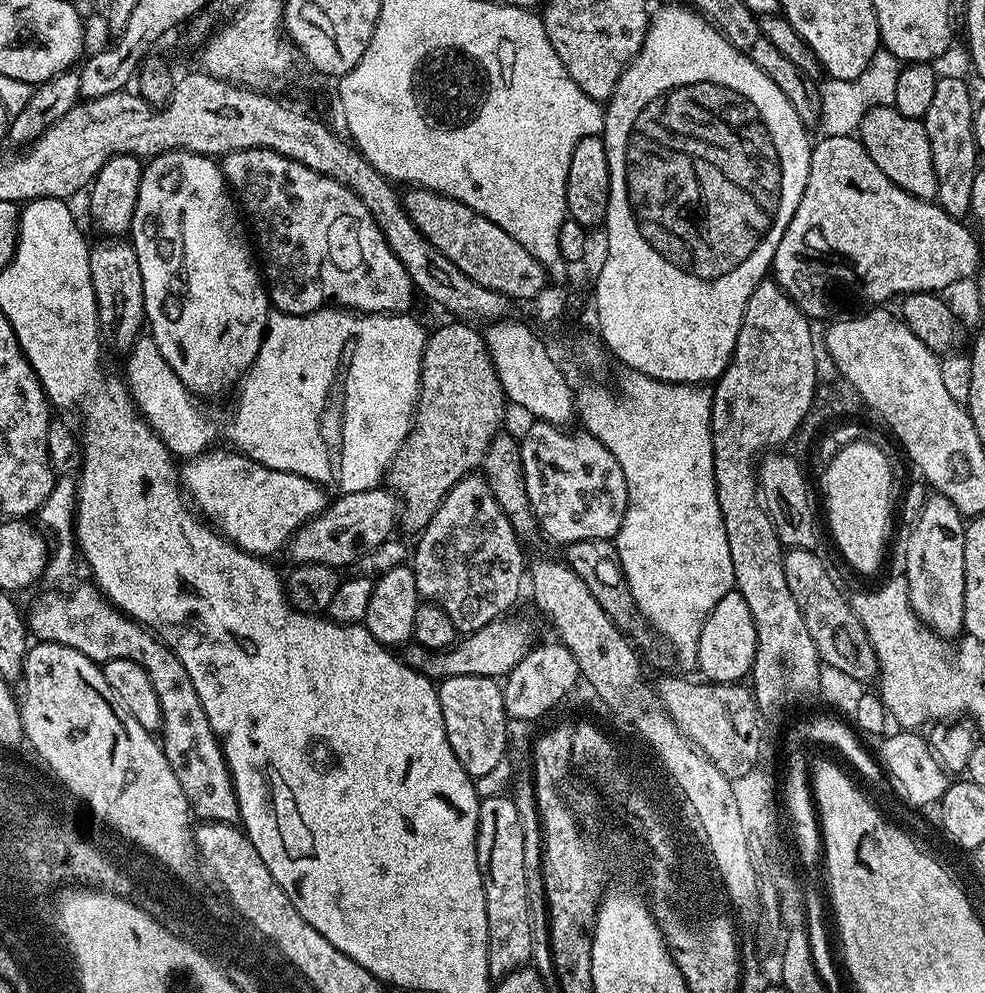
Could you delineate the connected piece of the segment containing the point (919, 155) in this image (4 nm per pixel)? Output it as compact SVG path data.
M886 105L870 109L860 121L858 139L874 158L874 166L890 178L902 190L919 200L935 201L938 190L938 174L934 174L934 154L930 154L930 138L923 120L906 118L898 110Z

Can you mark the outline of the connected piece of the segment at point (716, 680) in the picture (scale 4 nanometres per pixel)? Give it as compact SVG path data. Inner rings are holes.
M735 590L728 592L714 606L702 626L696 651L696 668L705 681L714 684L735 684L743 681L751 673L752 663L756 657L756 627L754 614L746 606L746 598Z

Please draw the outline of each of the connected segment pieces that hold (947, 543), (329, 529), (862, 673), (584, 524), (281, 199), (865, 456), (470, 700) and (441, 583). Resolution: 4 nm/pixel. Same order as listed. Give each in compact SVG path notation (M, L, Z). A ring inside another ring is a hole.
M939 494L929 495L921 510L921 516L911 525L908 545L904 548L904 572L908 581L910 606L927 628L933 628L939 636L956 638L964 632L964 603L966 602L966 550L964 549L965 517L950 502Z
M377 486L361 492L346 492L335 497L337 500L327 505L324 511L313 520L307 520L303 526L293 534L286 545L286 552L293 556L296 564L324 564L328 568L344 570L344 567L355 565L362 554L370 554L374 546L382 546L398 528L398 517L402 511L398 503L397 493L384 486Z
M788 548L785 551L786 586L790 586L794 602L798 602L798 610L806 622L806 630L810 630L810 638L814 638L814 646L821 661L849 672L854 679L868 682L878 672L876 651L851 603L846 596L844 600L839 586L832 581L832 576L818 553L819 551L810 548Z
M532 422L528 433L519 441L521 464L524 467L526 494L536 513L538 528L552 540L557 540L560 546L567 546L583 540L612 540L622 526L622 518L628 505L628 487L622 474L622 466L594 438L583 430L568 432L567 427L558 424Z
M272 148L229 152L223 157L222 171L254 233L254 244L273 309L295 316L329 306L339 306L357 314L404 314L411 309L408 307L412 304L414 289L410 274L394 250L390 250L378 222L374 222L357 192L351 192L334 178L318 174L310 170L310 166L286 158Z
M859 440L853 444L848 444L845 448L835 449L832 461L828 464L828 469L824 472L824 500L828 503L828 524L832 527L832 536L836 539L836 544L840 547L840 552L844 555L844 560L856 572L876 572L880 568L880 563L884 560L884 543L888 540L888 523L892 520L892 463L888 461L888 452L881 445L871 444L865 440Z
M446 676L439 681L438 691L450 750L454 750L458 762L462 762L469 776L475 778L490 774L490 770L494 770L509 751L507 724L510 717L504 709L501 681L491 676Z
M483 475L464 476L447 492L434 518L430 520L420 540L414 544L410 556L410 567L414 574L414 582L418 586L421 597L425 601L438 605L446 614L450 614L450 622L454 622L457 633L477 632L491 620L498 620L512 607L519 594L526 576L526 559L522 552L521 539L511 526L505 512L496 502L492 490Z

